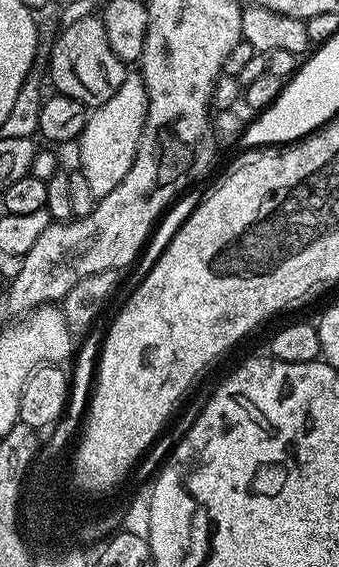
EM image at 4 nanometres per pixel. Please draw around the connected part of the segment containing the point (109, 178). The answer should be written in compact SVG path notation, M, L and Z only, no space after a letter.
M128 73L125 81L121 81L117 93L109 97L100 107L94 108L87 116L87 124L77 140L79 147L78 170L89 181L89 189L93 189L96 200L104 199L129 173L135 160L139 138L147 120L147 90L143 76Z

